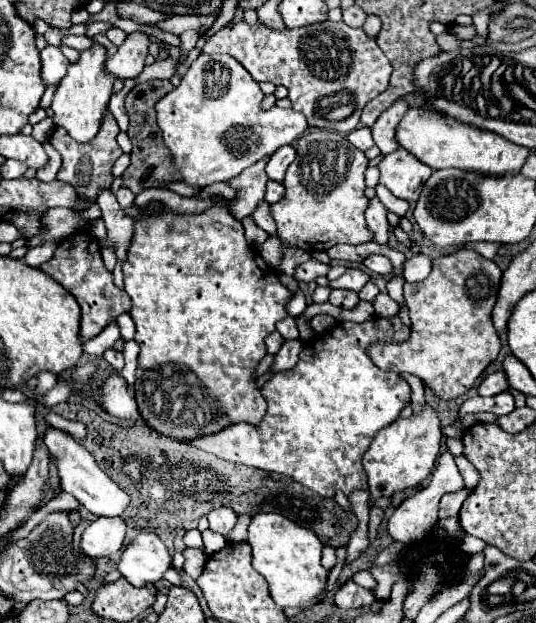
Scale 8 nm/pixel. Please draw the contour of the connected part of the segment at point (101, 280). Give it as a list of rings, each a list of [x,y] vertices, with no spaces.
[[[89,230],[77,231],[63,239],[60,247],[56,249],[54,257],[40,267],[54,281],[58,281],[66,291],[70,291],[74,295],[74,299],[78,301],[78,305],[82,309],[80,337],[84,341],[96,337],[108,325],[110,319],[116,319],[118,315],[130,311],[130,299],[122,289],[118,289],[112,283],[112,275],[106,271],[106,267],[102,263],[100,250],[99,240]]]

